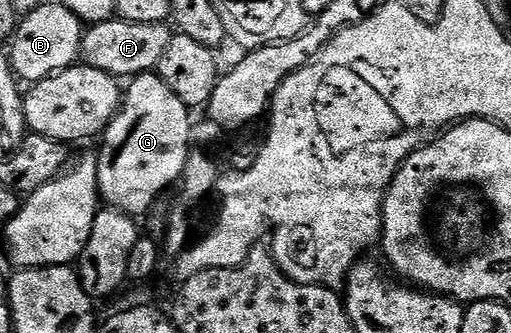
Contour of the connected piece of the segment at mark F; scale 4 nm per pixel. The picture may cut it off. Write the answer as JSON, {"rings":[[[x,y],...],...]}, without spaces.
{"rings":[[[114,20],[94,22],[81,35],[80,61],[86,66],[102,70],[118,80],[129,80],[139,74],[156,71],[174,31],[164,22],[159,24],[131,24]]]}

